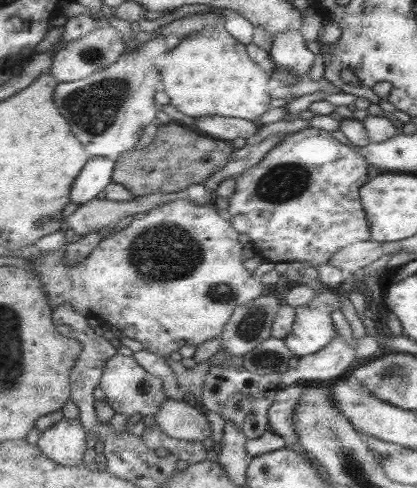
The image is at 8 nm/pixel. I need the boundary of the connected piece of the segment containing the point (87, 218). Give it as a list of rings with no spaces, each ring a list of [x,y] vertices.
[[[179,191],[172,194],[136,196],[124,202],[94,198],[79,204],[70,215],[64,217],[62,224],[66,224],[67,228],[72,230],[74,234],[79,234],[82,237],[110,224],[122,225],[133,214],[143,214],[159,204],[185,197],[185,193]]]

